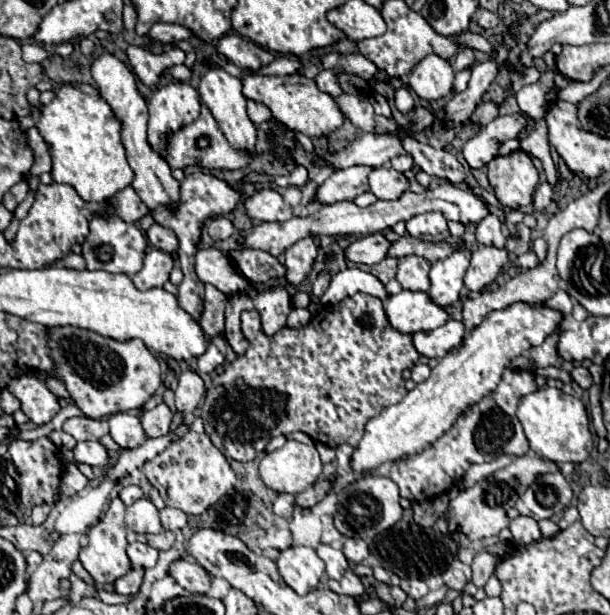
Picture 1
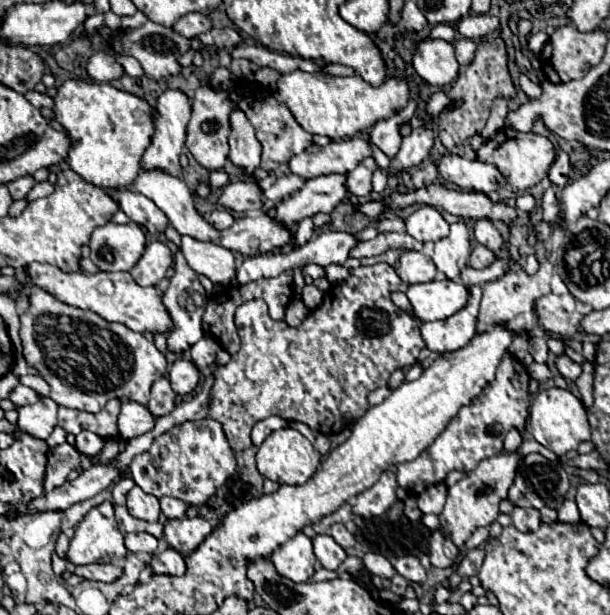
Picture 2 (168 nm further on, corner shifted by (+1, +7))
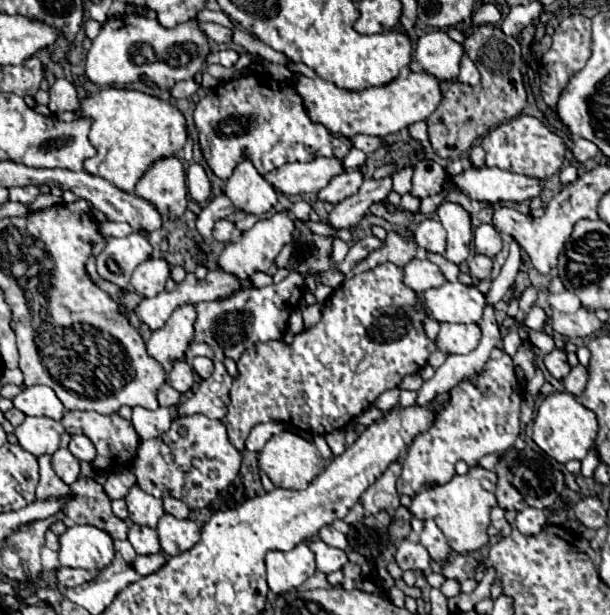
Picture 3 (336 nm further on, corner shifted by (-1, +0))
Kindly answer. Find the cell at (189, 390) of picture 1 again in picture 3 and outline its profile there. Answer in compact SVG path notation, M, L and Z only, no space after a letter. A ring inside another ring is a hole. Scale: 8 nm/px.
M184 360L176 362L172 372L168 374L168 384L172 388L176 388L180 394L190 392L192 384L194 384L194 370L192 370L192 366L188 362L184 362Z

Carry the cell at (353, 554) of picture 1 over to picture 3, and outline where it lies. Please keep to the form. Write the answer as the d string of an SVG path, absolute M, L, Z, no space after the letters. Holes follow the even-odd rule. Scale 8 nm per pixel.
M332 526L322 528L322 530L320 530L320 538L322 538L326 544L330 544L330 546L334 546L334 548L340 548L340 550L346 550L346 546L348 546L346 536L344 536L342 532L338 532L336 528L332 528Z

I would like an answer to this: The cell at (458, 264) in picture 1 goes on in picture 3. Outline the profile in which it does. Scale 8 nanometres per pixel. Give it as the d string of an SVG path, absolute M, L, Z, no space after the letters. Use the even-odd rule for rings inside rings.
M452 202L442 204L438 208L438 214L444 230L448 232L448 248L444 258L460 266L470 254L470 242L472 242L470 214L460 204L452 204Z

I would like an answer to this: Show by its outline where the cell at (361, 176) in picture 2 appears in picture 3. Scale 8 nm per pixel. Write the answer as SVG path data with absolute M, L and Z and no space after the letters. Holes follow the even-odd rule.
M358 168L344 170L340 176L334 176L326 188L318 192L318 198L330 204L338 204L348 196L354 196L360 190L362 182L364 182L364 174Z

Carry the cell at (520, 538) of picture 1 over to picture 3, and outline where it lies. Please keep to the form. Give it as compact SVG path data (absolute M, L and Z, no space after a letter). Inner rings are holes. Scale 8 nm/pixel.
M526 508L526 510L518 512L518 516L516 516L516 528L524 536L536 536L546 526L546 520L548 520L546 512L536 510L536 508Z

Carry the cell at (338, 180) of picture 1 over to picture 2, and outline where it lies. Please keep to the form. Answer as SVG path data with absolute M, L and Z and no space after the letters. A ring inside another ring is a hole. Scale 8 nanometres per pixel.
M322 175L304 183L300 191L292 197L280 201L274 207L274 219L292 229L304 217L312 217L316 213L332 213L332 209L342 203L346 197L346 177L344 175Z

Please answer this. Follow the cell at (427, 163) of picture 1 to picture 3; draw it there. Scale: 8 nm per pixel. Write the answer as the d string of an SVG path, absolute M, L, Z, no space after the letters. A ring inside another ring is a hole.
M468 168L452 176L456 188L470 200L480 202L524 202L540 194L540 180L500 168Z

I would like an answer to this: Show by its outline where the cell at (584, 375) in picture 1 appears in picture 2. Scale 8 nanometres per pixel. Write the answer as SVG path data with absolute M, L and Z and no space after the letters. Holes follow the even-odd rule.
M558 355L556 361L554 361L554 365L556 365L556 369L560 371L560 375L564 379L572 379L574 381L582 373L582 367L578 363L574 363L568 355Z

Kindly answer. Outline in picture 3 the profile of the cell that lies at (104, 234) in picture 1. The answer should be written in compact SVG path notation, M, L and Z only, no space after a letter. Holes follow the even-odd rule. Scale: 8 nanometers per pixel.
M130 234L124 238L108 238L104 250L96 258L98 274L116 286L128 286L132 272L146 258L150 258L152 246L146 236Z

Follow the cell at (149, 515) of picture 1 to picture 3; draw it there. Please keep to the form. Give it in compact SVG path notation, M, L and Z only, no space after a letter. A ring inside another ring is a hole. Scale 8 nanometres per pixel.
M132 486L128 496L124 498L128 504L128 512L130 512L130 520L134 524L140 526L148 526L148 528L156 528L158 520L164 516L164 508L162 508L162 500L150 496L148 492L144 492L138 486Z

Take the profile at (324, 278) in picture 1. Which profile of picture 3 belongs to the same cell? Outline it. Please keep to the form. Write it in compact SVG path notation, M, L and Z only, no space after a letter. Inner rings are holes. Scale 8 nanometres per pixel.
M310 304L302 308L302 316L304 316L304 328L312 328L318 320L320 320L320 304Z

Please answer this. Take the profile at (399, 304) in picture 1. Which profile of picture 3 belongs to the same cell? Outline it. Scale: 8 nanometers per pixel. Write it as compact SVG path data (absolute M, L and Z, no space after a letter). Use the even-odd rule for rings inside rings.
M446 282L440 288L430 288L428 292L422 292L420 296L422 306L430 312L430 316L434 320L442 322L478 322L482 318L482 310L484 310L484 294L478 292L476 286L464 286L462 282Z

